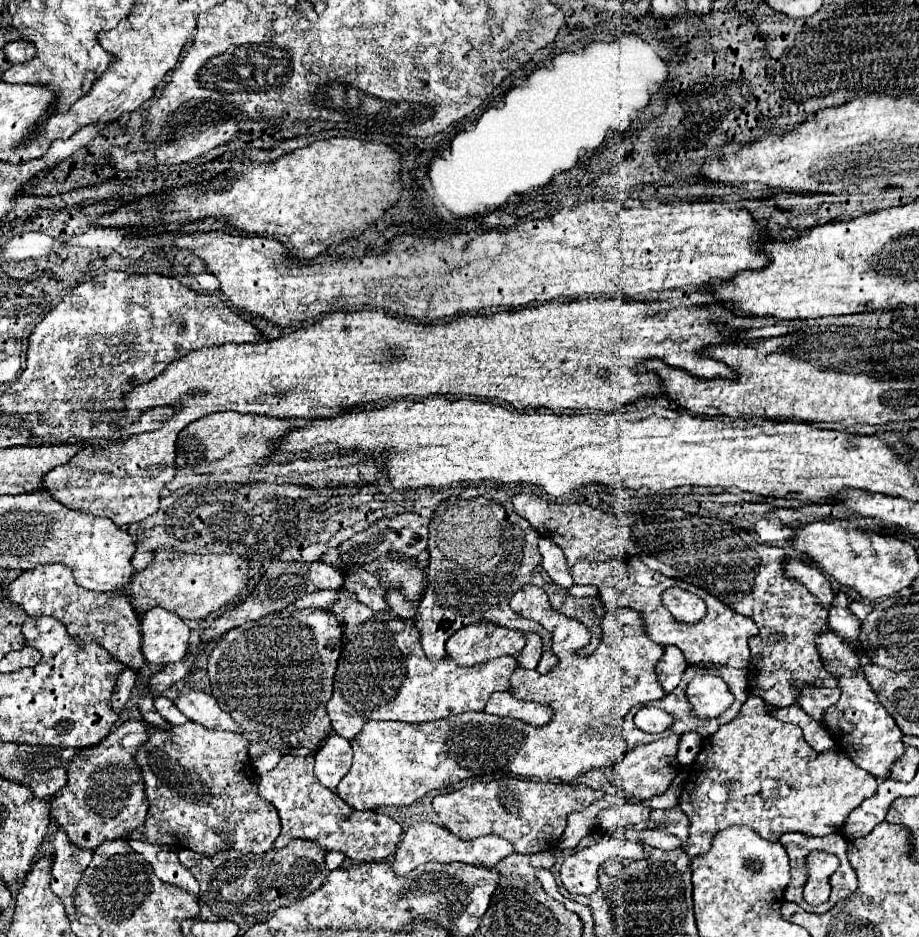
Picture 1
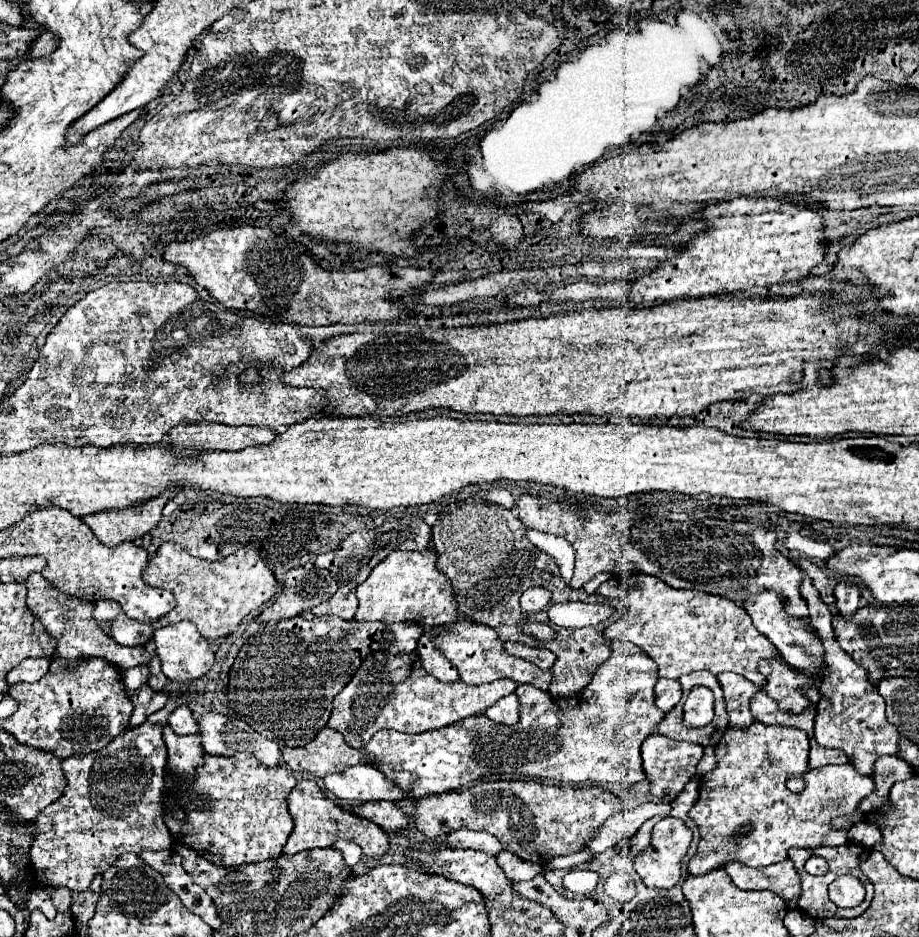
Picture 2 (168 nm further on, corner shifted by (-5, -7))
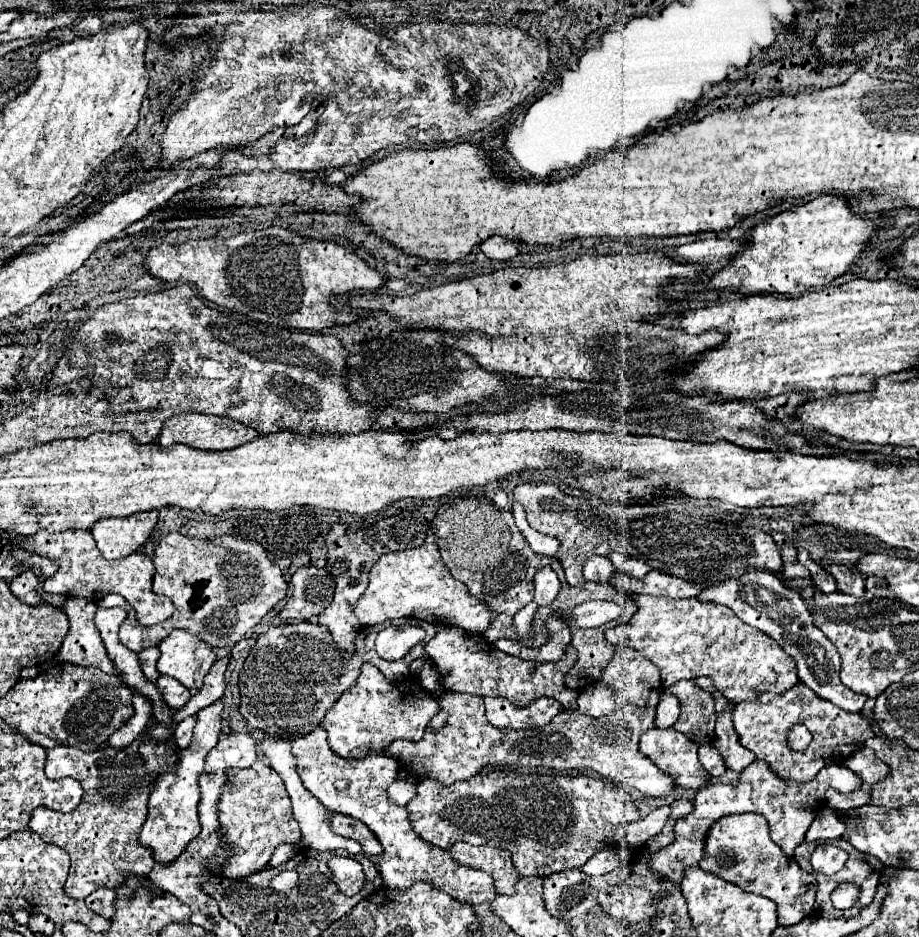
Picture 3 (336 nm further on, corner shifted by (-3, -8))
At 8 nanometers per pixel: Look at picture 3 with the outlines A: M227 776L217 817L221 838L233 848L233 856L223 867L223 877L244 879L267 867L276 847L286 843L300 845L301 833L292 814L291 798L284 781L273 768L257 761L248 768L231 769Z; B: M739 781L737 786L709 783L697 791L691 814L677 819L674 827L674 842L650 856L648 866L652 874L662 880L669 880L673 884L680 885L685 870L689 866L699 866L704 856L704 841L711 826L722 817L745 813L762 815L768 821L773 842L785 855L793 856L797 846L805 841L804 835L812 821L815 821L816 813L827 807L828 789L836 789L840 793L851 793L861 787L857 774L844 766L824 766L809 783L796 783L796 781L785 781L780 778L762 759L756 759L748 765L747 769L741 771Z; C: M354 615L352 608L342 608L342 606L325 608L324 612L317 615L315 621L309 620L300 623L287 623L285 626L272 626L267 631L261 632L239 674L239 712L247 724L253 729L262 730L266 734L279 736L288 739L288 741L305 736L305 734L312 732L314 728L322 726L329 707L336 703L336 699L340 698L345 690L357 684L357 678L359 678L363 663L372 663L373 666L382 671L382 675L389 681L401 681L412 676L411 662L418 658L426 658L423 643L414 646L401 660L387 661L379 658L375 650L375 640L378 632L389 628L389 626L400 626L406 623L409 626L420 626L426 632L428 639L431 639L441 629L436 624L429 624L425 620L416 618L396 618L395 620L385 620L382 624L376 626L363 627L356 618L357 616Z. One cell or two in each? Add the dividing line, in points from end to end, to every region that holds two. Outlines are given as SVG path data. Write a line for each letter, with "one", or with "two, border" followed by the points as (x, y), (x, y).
A: one
B: one
C: two, border (314, 621), (323, 624), (332, 640), (350, 653), (354, 650), (355, 633), (362, 626)

